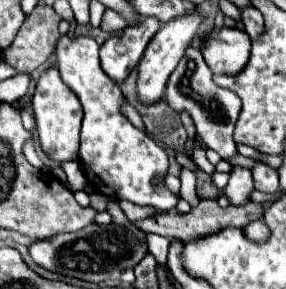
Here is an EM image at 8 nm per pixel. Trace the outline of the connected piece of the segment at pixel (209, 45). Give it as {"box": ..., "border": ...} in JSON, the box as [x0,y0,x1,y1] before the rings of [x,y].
{"box":[200,27,250,73],"border":[[[222,27],[220,31],[212,31],[202,47],[200,53],[204,55],[206,63],[214,73],[240,73],[250,57],[250,37],[246,31],[238,27]]]}

